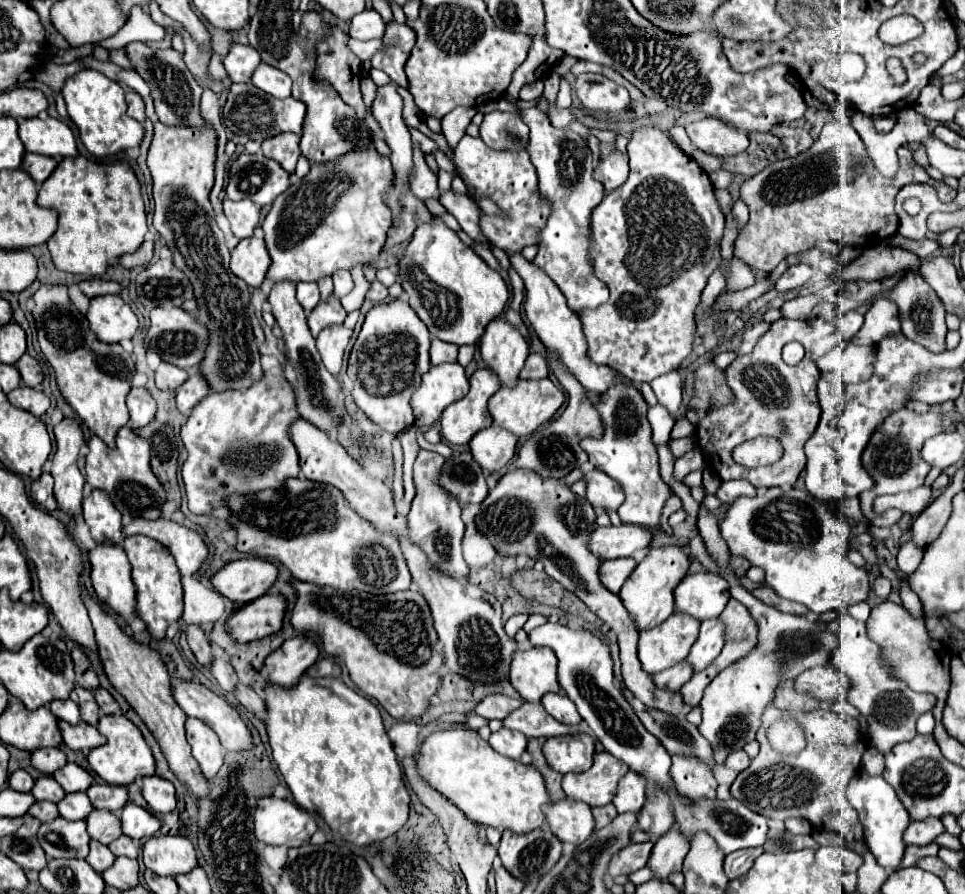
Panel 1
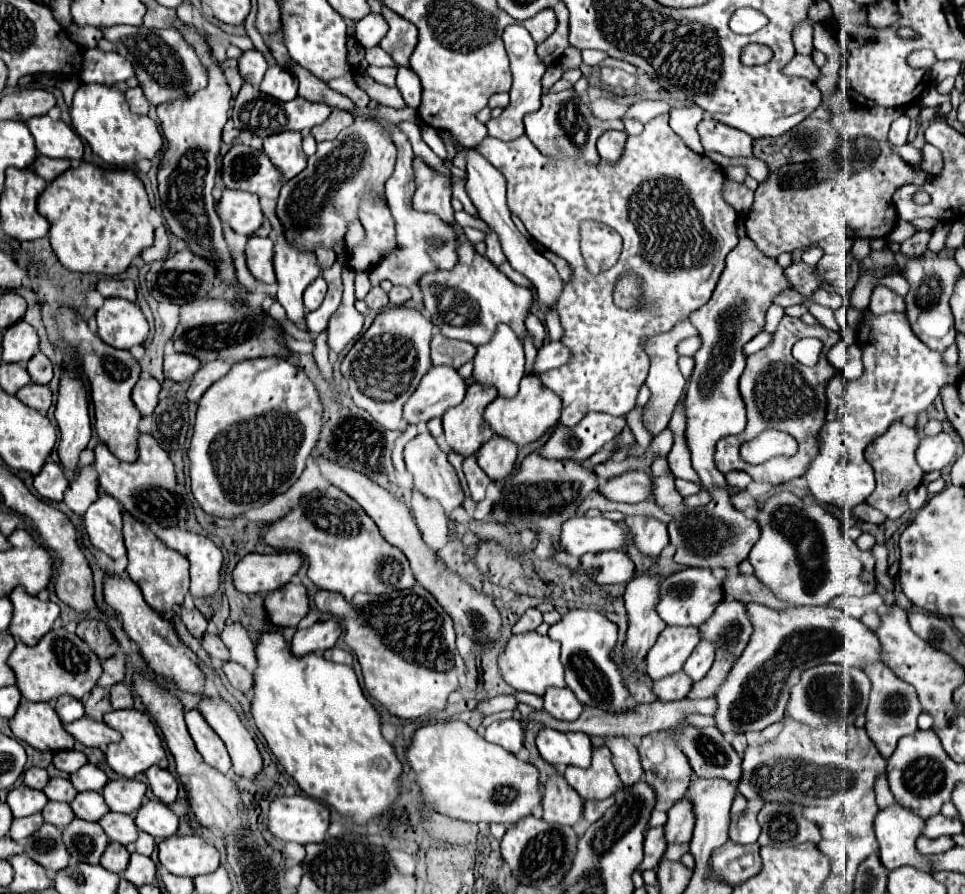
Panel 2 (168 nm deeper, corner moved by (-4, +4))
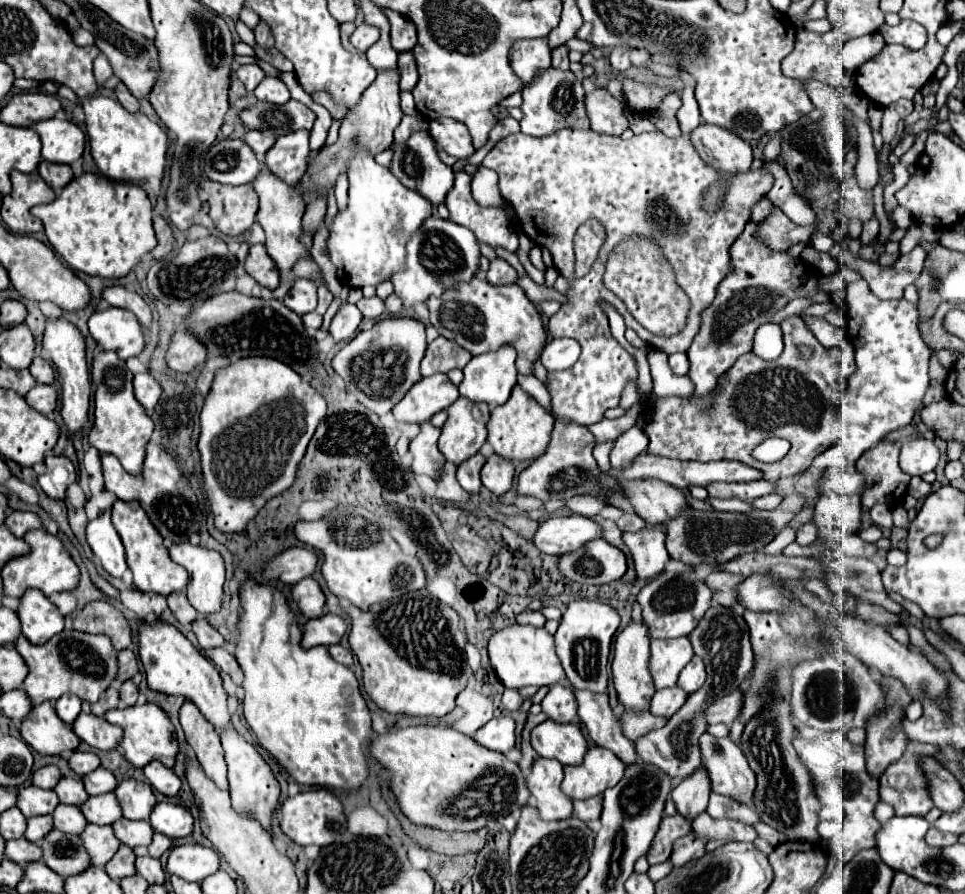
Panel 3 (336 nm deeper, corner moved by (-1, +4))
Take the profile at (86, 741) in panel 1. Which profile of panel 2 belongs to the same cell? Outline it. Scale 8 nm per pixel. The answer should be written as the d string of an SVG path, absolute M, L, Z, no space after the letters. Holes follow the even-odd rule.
M84 715L78 721L72 721L68 725L64 725L64 729L80 743L84 743L86 747L98 747L98 749L106 749L108 743L120 741L120 733L116 729L110 729L106 723L94 721L92 717Z

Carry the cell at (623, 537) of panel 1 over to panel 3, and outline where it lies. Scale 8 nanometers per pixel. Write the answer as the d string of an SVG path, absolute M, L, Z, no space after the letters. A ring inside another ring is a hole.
M565 515L543 521L533 537L533 543L537 545L539 551L561 557L601 537L603 529L593 519L583 515Z

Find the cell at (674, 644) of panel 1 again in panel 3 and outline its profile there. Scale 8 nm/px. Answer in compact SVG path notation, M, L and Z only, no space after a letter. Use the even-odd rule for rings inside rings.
M689 637L681 639L653 639L651 641L651 675L655 689L673 687L679 671L691 661L693 647Z

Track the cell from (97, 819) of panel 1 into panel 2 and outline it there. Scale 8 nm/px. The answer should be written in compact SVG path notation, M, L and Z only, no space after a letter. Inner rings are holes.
M108 813L108 815L104 815L98 823L102 825L102 829L106 831L106 835L108 835L112 841L118 841L118 843L122 843L122 845L128 845L128 843L134 843L134 841L136 841L138 827L136 827L132 815Z

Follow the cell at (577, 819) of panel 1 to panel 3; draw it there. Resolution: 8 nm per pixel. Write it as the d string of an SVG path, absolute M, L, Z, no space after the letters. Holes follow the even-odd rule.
M539 757L527 777L527 789L537 799L537 811L545 821L571 817L571 799L561 791L563 765L559 761Z

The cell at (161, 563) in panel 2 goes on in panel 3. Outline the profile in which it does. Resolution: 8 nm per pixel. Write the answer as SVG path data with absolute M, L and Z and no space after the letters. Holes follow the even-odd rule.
M117 501L113 505L111 511L111 519L113 519L113 527L117 529L125 553L127 553L127 565L133 573L133 585L135 589L143 591L143 593L157 593L157 595L171 595L177 591L185 591L187 583L189 583L189 575L187 571L177 565L175 561L171 561L167 547L163 545L163 539L159 535L159 531L151 525L149 517L145 515L145 511L141 509L139 503L125 503L125 501Z

